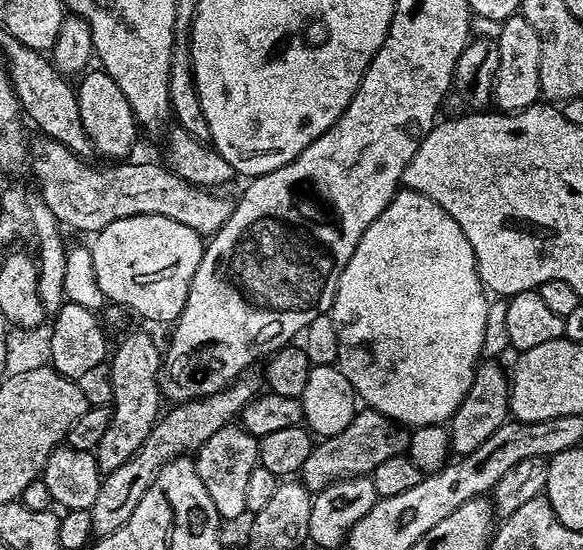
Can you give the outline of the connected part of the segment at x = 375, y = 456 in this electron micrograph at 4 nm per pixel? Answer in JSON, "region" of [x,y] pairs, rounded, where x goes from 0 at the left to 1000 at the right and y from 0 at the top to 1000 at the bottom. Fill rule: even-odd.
{"region":[[[621,740],[609,749],[592,782],[539,805],[533,825],[527,825],[527,840],[520,840],[513,871],[532,895],[552,895],[563,880],[573,880],[581,871],[607,862],[633,865],[643,855],[643,847],[650,847],[650,840],[662,833],[696,827],[702,804],[703,787],[690,773],[650,753],[642,742]]]}

